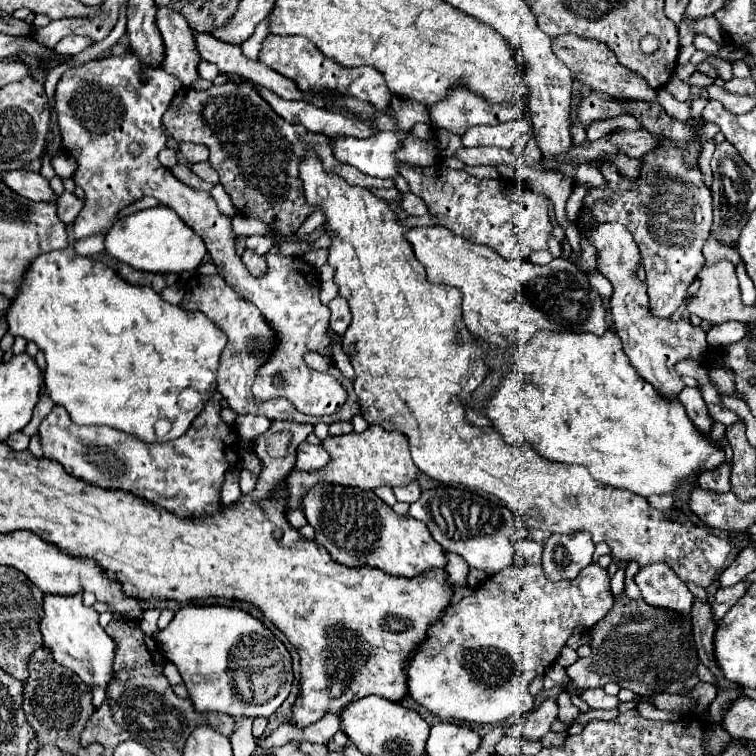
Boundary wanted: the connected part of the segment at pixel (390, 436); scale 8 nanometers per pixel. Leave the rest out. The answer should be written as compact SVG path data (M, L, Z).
M370 426L368 430L356 434L344 434L344 436L328 436L322 446L330 454L330 462L322 472L296 472L292 470L288 476L288 494L290 502L286 508L298 508L302 502L302 496L306 490L310 490L316 482L330 482L330 484L344 484L344 486L354 486L362 490L376 490L378 486L408 486L418 480L420 470L410 458L410 444L402 432L386 432L384 428Z

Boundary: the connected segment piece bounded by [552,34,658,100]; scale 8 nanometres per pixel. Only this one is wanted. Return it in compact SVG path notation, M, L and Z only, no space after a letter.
M566 34L566 36L558 36L554 40L552 48L554 48L554 54L572 70L574 80L578 80L598 92L606 92L614 100L656 100L658 98L658 90L648 88L646 80L640 80L638 74L632 74L628 68L622 68L622 64L618 64L618 58L602 42Z

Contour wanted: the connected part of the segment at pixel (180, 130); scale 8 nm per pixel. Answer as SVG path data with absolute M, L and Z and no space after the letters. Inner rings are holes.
M228 82L222 86L212 86L204 92L194 92L194 90L182 88L174 96L170 110L164 114L162 122L176 142L192 142L208 146L210 164L220 174L220 184L232 198L232 204L238 210L238 214L248 216L248 218L258 218L258 220L270 224L272 228L276 228L274 232L282 240L290 240L296 234L296 230L304 224L304 220L314 212L314 208L310 208L306 204L306 200L302 196L302 182L298 180L298 162L300 162L302 154L306 152L306 148L310 146L318 152L318 156L322 154L320 160L326 162L326 170L328 170L328 162L338 162L338 160L334 160L328 136L324 136L324 144L318 146L320 134L306 130L302 124L290 124L290 122L282 120L258 96L258 92L252 88L252 84Z

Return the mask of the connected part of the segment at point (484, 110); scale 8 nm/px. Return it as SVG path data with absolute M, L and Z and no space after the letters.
M456 86L450 90L446 100L430 106L428 110L430 110L432 126L462 136L470 126L478 126L478 124L494 126L494 124L516 120L522 116L524 108L526 108L524 102L490 106L486 104L486 100L474 96L470 90Z

